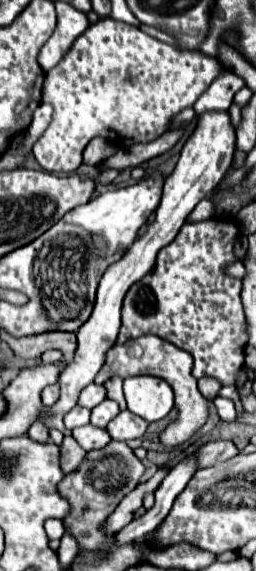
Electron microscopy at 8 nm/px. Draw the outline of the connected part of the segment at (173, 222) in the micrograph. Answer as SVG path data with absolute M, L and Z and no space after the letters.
M229 112L201 114L195 132L189 136L189 140L185 142L185 146L181 150L181 156L179 156L179 162L177 162L173 174L165 180L163 198L157 208L155 222L141 228L141 236L137 236L137 242L133 242L133 246L125 252L125 258L121 258L121 262L115 262L113 266L109 266L109 270L105 272L105 276L99 282L93 314L77 332L79 346L77 346L75 358L65 368L65 372L61 372L61 378L59 378L61 398L57 400L57 404L47 408L47 412L45 412L47 428L57 428L64 436L71 435L71 430L67 430L63 424L63 416L73 406L77 406L77 398L79 398L81 390L85 386L89 386L95 380L97 372L103 368L105 356L111 350L111 346L115 344L117 334L119 334L121 304L123 304L127 290L131 288L131 284L141 280L153 268L157 252L175 240L175 236L179 234L181 226L185 224L185 220L193 212L193 208L205 196L211 196L215 192L215 188L221 184L221 180L225 178L225 174L229 172L229 168L233 164L233 154L235 154L235 130L231 126Z

